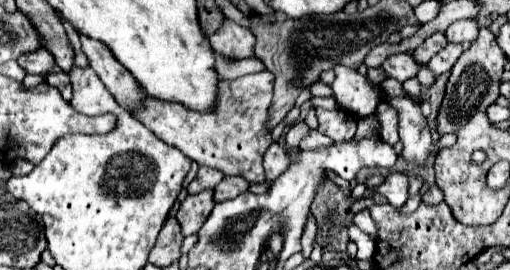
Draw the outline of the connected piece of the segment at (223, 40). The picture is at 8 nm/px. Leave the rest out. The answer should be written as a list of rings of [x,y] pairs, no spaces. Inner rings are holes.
[[[226,18],[226,22],[222,22],[222,30],[218,30],[218,34],[212,34],[210,38],[210,46],[224,54],[226,58],[248,58],[254,54],[254,36],[248,28],[232,22]]]

